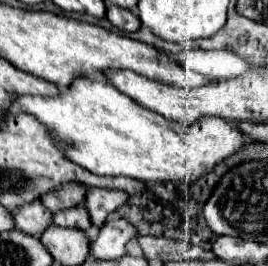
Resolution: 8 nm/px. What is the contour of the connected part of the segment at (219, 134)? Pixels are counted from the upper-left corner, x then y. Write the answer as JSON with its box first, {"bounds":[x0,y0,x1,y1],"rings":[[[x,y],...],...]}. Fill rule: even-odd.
{"bounds":[17,78,245,184],"rings":[[[77,78],[67,90],[61,90],[61,94],[55,98],[21,96],[17,98],[17,104],[23,108],[23,112],[39,118],[57,136],[59,142],[69,144],[65,154],[75,164],[99,176],[129,176],[141,182],[193,184],[245,146],[245,134],[233,122],[227,122],[223,118],[201,118],[201,122],[195,122],[191,128],[187,128],[181,126],[181,122],[169,122],[161,114],[137,104],[133,98],[119,92],[107,80]]]}

